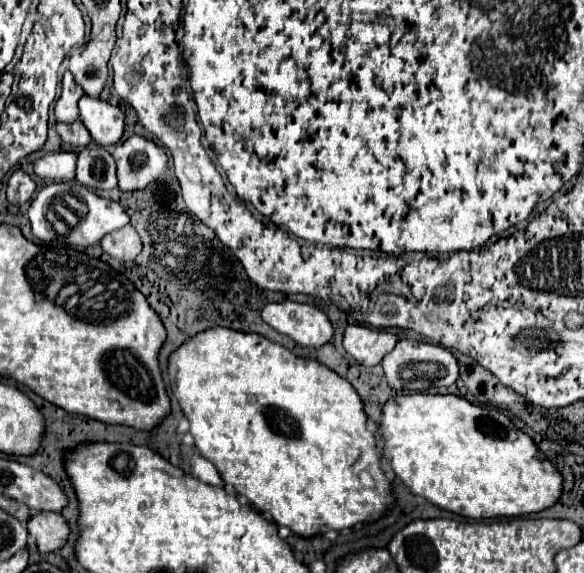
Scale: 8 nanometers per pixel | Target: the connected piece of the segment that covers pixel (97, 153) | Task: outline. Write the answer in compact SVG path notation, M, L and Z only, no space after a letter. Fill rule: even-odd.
M89 145L79 153L77 181L89 189L113 189L117 187L113 155L99 145Z

